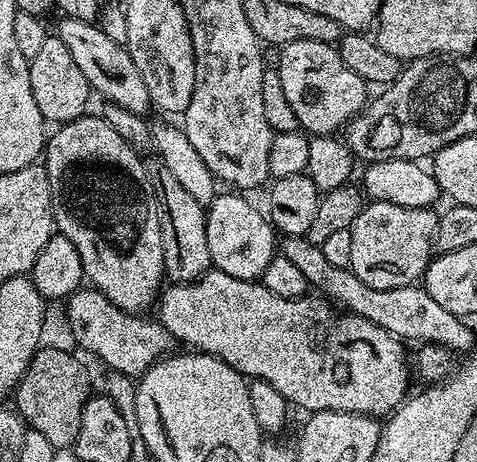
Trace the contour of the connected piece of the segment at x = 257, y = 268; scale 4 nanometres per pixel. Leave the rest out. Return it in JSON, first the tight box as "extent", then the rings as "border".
{"extent":[206,191,276,282],"border":[[[224,191],[216,195],[213,202],[208,205],[206,215],[206,230],[208,238],[208,251],[211,266],[230,277],[250,282],[259,280],[264,269],[267,268],[276,254],[276,232],[269,218],[262,214],[246,199],[243,194]]]}

